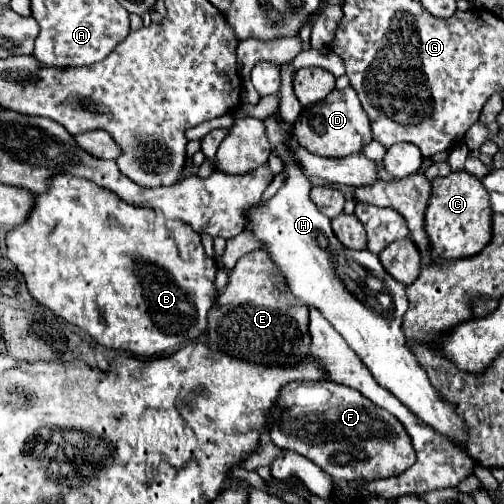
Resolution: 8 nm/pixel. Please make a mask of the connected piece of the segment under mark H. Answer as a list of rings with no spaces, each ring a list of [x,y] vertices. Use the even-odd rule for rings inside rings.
[[[270,114],[264,118],[264,126],[272,146],[270,152],[282,160],[282,173],[286,180],[272,200],[250,212],[248,230],[252,230],[266,244],[276,268],[286,276],[292,294],[304,304],[316,306],[324,314],[324,318],[338,330],[338,334],[344,336],[348,346],[368,366],[374,380],[382,388],[390,390],[404,406],[410,408],[410,412],[426,422],[426,426],[466,452],[468,430],[462,416],[458,416],[452,404],[442,398],[436,388],[432,388],[424,368],[406,346],[406,336],[402,332],[402,318],[408,310],[406,286],[398,284],[398,280],[382,268],[378,256],[368,250],[344,248],[334,236],[330,218],[326,218],[310,200],[310,178],[302,172],[302,168],[298,168],[294,152],[290,152],[290,144],[284,144],[286,132],[292,132],[292,124],[284,122],[278,114]],[[334,262],[344,266],[344,270],[338,270]]]

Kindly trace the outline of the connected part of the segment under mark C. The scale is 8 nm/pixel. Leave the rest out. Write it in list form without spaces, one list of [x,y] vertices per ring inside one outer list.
[[[452,172],[446,178],[432,180],[432,196],[426,208],[426,232],[432,242],[434,260],[460,260],[482,252],[492,238],[490,194],[482,182],[468,172]]]

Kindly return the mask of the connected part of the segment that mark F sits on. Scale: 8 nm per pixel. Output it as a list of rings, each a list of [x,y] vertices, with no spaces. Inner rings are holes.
[[[330,380],[320,382],[290,382],[282,388],[280,402],[276,406],[276,422],[270,430],[270,438],[278,448],[294,450],[306,458],[310,458],[316,466],[328,472],[334,480],[378,480],[402,474],[416,460],[416,452],[412,448],[412,440],[404,430],[402,422],[390,412],[382,410],[380,424],[380,408],[362,396],[358,390],[350,386],[342,386]]]

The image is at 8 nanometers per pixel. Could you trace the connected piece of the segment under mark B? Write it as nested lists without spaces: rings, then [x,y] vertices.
[[[64,172],[54,176],[54,180],[50,180],[50,192],[32,194],[32,196],[34,196],[34,204],[32,204],[32,210],[28,214],[28,220],[14,226],[6,234],[6,248],[8,248],[6,256],[18,268],[18,272],[24,276],[30,294],[42,306],[50,308],[54,314],[58,314],[66,322],[76,324],[82,330],[86,330],[98,344],[102,344],[106,348],[114,348],[114,350],[132,352],[136,356],[156,356],[156,354],[164,354],[168,350],[176,350],[176,348],[196,340],[206,330],[206,314],[208,314],[208,310],[216,298],[214,276],[216,276],[218,268],[216,268],[216,262],[204,254],[200,236],[188,224],[184,224],[182,220],[168,220],[158,210],[138,208],[138,206],[126,204],[108,188],[102,188],[98,184],[90,184],[90,180],[82,180],[82,178],[64,174]]]

